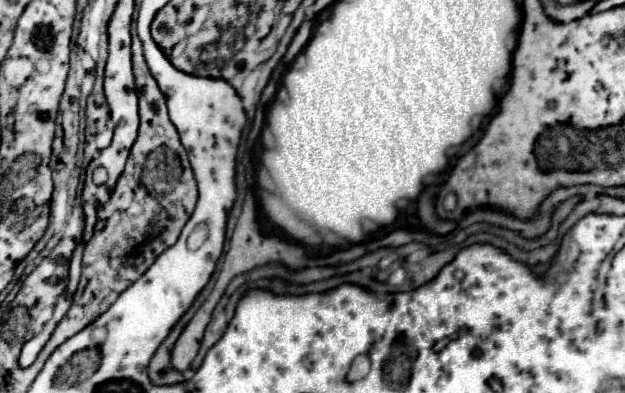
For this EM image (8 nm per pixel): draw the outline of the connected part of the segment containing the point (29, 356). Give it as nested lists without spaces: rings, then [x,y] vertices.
[[[53,321],[53,323],[45,323],[43,331],[23,345],[23,351],[21,351],[21,357],[19,357],[19,365],[21,365],[21,367],[29,367],[29,365],[37,359],[39,351],[41,351],[43,345],[49,341],[49,337],[51,337],[51,333],[55,331],[55,327],[57,327],[55,321]]]

